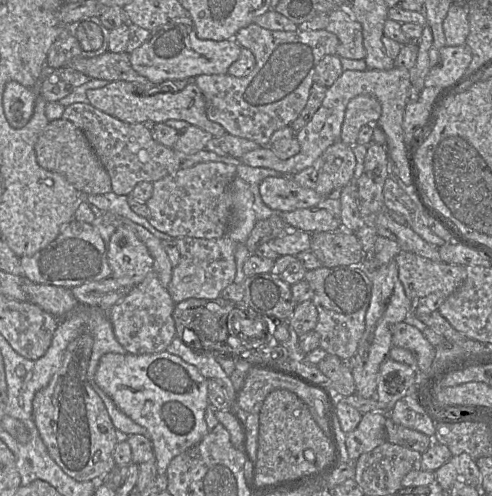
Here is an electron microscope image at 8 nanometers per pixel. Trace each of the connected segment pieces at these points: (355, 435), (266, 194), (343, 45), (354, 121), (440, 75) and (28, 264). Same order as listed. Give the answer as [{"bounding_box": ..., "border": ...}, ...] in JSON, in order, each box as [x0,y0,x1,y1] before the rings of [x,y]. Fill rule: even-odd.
[{"bounding_box":[346,411,387,461],"border":[[[370,411],[362,415],[358,426],[346,434],[346,449],[351,461],[386,442],[387,413]]]},{"bounding_box":[259,176,324,213],"border":[[[269,176],[263,179],[259,193],[264,204],[276,213],[310,208],[324,199],[316,191],[300,186],[293,179],[281,177]]]},{"bounding_box":[326,7,366,60],"border":[[[339,7],[328,14],[326,30],[338,37],[337,56],[365,60],[366,51],[363,44],[362,26],[346,7]]]},{"bounding_box":[341,95,381,145],"border":[[[358,95],[352,98],[346,106],[341,141],[347,145],[356,145],[360,128],[370,125],[374,129],[381,111],[381,104],[374,96]]]},{"bounding_box":[425,43,471,93],"border":[[[466,43],[460,46],[443,46],[438,63],[431,68],[425,79],[425,86],[438,87],[437,93],[446,90],[465,77],[471,60],[471,49]]]},{"bounding_box":[19,220,112,288],"border":[[[72,220],[45,248],[31,256],[19,258],[24,277],[36,284],[73,288],[85,283],[100,281],[112,276],[106,256],[106,244],[90,223]]]}]

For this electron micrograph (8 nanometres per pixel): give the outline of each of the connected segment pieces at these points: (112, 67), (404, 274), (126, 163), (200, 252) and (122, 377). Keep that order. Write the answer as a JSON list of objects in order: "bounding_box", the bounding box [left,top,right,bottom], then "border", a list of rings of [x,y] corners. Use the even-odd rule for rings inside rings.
[{"bounding_box":[65,53,195,95],"border":[[[105,53],[92,58],[73,58],[65,64],[65,67],[77,70],[90,79],[103,79],[108,82],[127,81],[135,85],[142,85],[144,95],[153,95],[158,92],[177,92],[187,84],[193,83],[195,78],[182,80],[167,80],[160,84],[154,84],[147,78],[138,74],[131,66],[129,53]]]},{"bounding_box":[395,250,466,299],"border":[[[401,250],[395,261],[398,278],[408,298],[419,299],[431,293],[448,297],[466,279],[465,266],[435,262]]]},{"bounding_box":[62,103,243,195],"border":[[[89,103],[67,106],[62,118],[72,122],[86,136],[98,159],[111,179],[112,191],[117,195],[130,195],[140,182],[154,183],[176,171],[190,168],[198,163],[223,162],[235,167],[243,164],[238,158],[219,156],[203,149],[194,154],[184,154],[156,142],[143,123],[123,122]]]},{"bounding_box":[167,235,237,304],"border":[[[226,235],[217,239],[180,237],[174,240],[179,249],[180,260],[173,268],[167,291],[175,304],[190,298],[215,300],[225,287],[234,283],[237,242]]]},{"bounding_box":[94,351,209,475],"border":[[[166,351],[143,355],[106,353],[99,360],[94,382],[125,415],[148,431],[159,475],[166,474],[174,457],[197,444],[208,433],[205,422],[205,411],[209,405],[207,379],[196,367]]]}]

